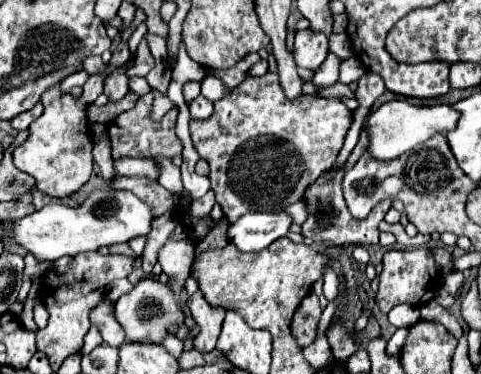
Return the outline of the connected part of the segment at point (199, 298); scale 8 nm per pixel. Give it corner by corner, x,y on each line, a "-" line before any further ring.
201,291
193,293
189,297
189,309
191,315
195,319
195,323
199,325
199,335
195,337
195,349
201,353
213,351
215,343
217,343
217,335
221,331
221,323
225,317
225,309
211,305

